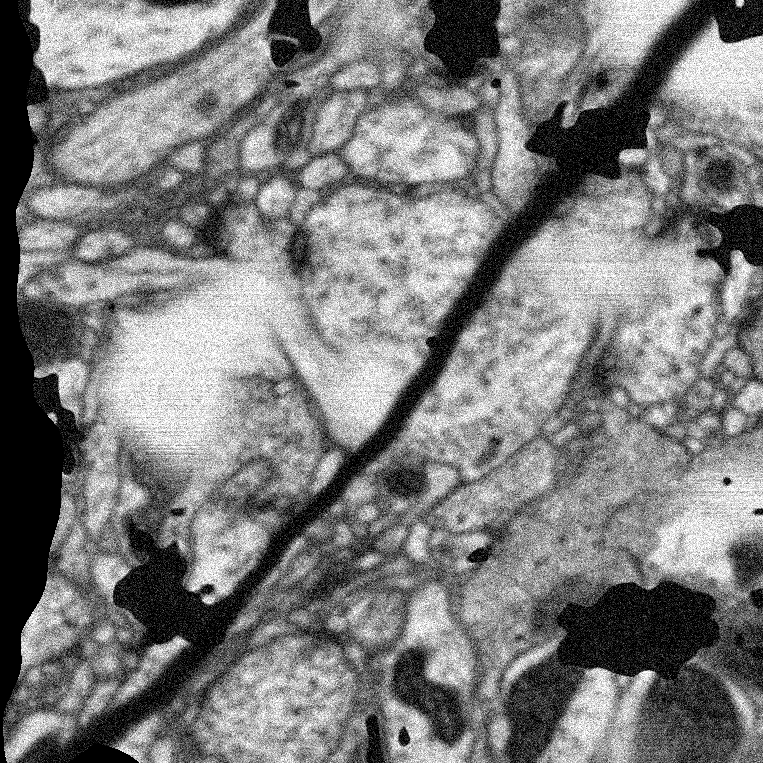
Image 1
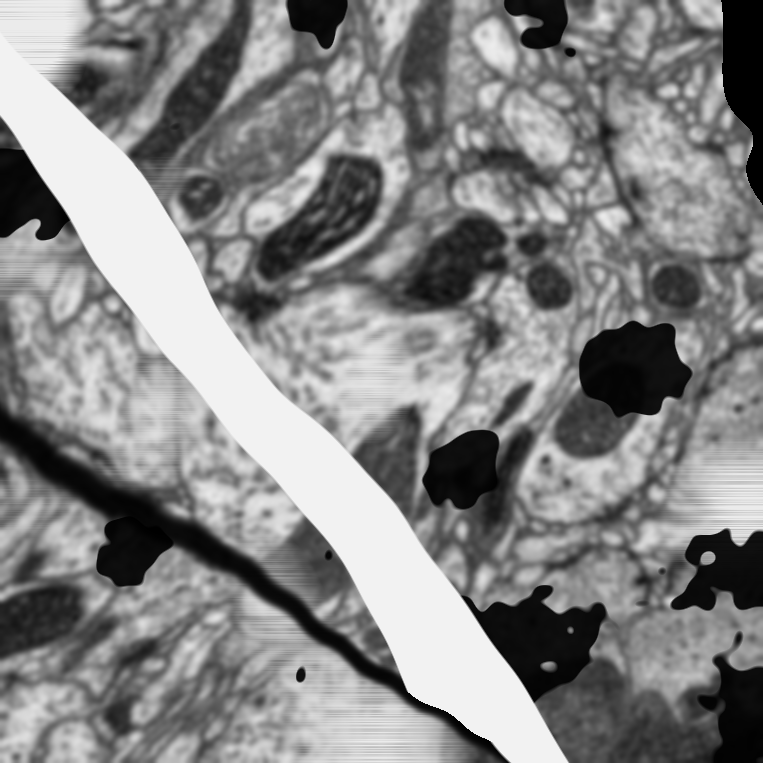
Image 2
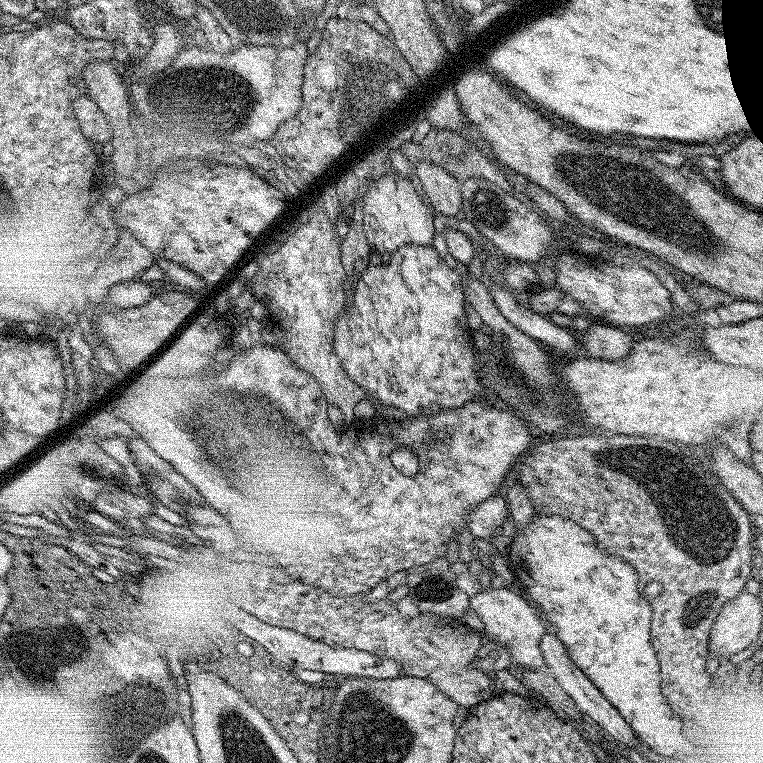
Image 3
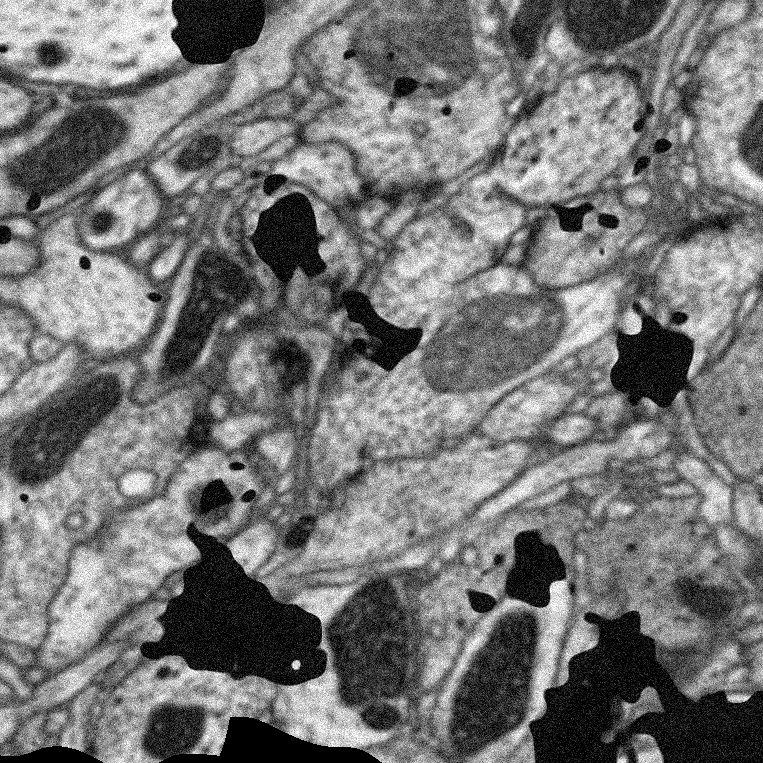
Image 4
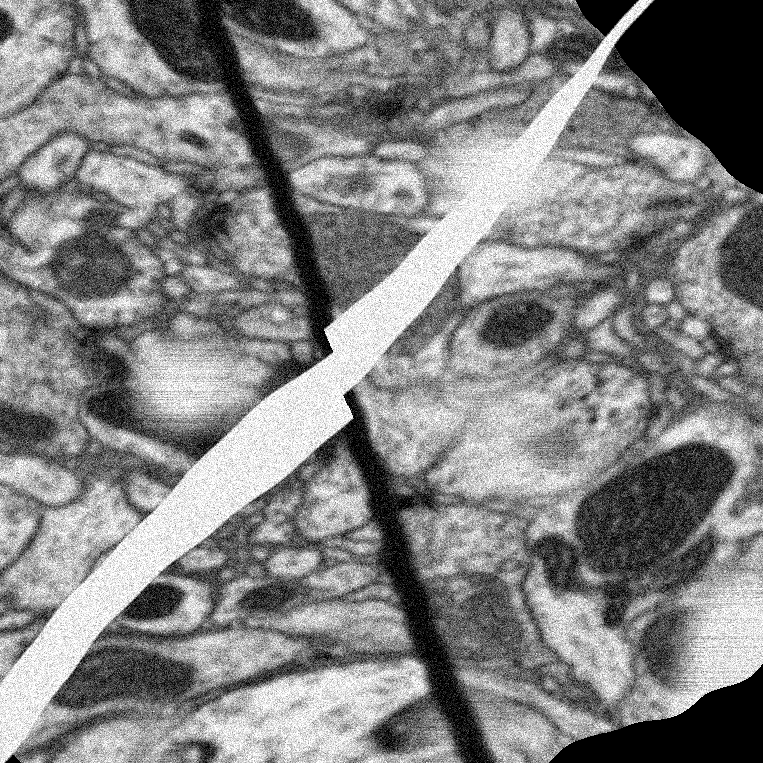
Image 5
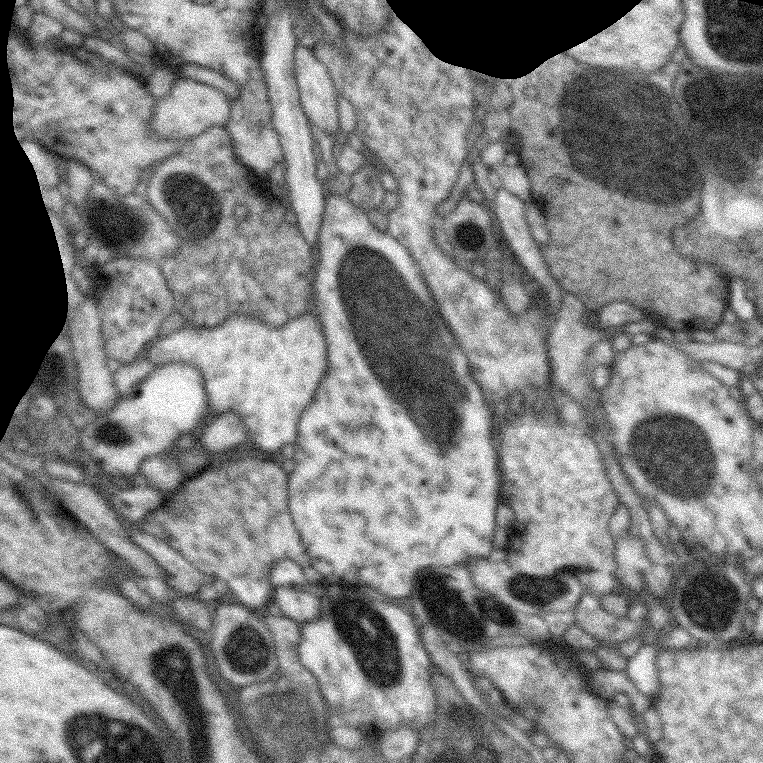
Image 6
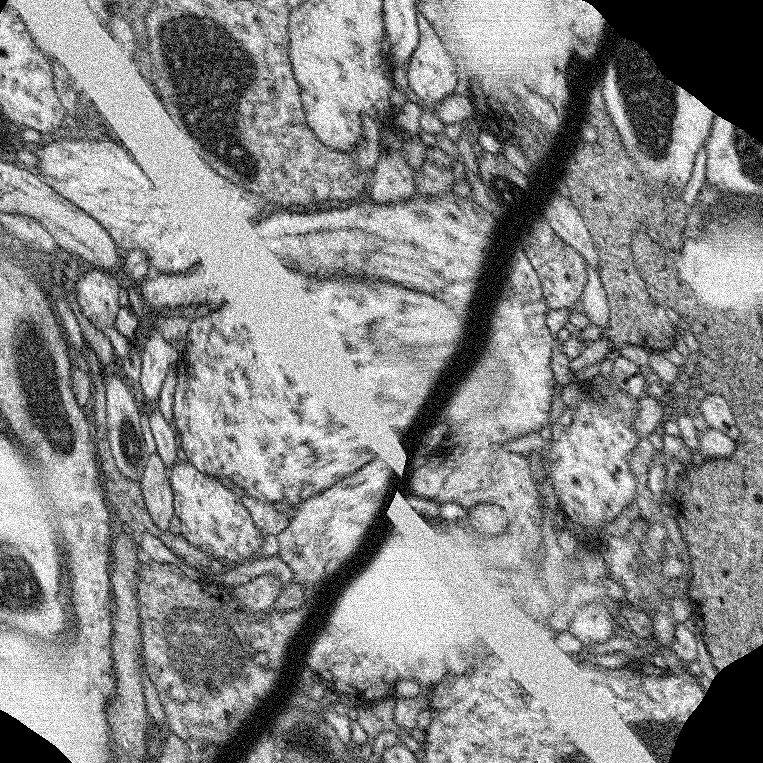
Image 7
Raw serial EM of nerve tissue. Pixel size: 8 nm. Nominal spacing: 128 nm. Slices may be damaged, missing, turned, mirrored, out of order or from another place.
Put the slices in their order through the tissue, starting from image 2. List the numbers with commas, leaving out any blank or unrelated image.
2, 6, 1, 7, 3, 4, 5

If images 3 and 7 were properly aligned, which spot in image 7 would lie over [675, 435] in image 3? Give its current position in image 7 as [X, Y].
[131, 170]

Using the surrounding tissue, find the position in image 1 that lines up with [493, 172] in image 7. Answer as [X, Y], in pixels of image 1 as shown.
[370, 489]

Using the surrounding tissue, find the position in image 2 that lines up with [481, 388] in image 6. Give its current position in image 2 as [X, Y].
[418, 494]

